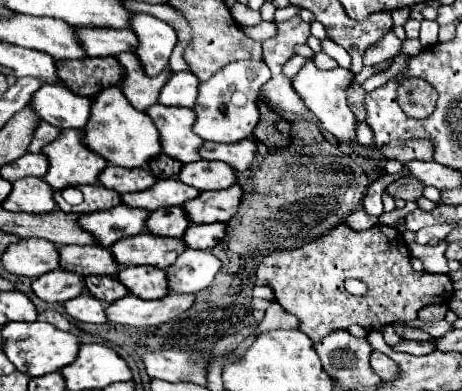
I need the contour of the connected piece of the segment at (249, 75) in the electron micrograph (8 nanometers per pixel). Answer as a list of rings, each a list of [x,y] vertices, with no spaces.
[[[236,61],[226,65],[216,73],[210,81],[200,83],[200,97],[194,107],[196,125],[194,131],[204,141],[216,143],[238,143],[242,139],[252,137],[252,131],[258,123],[258,95],[260,87],[268,81],[270,69],[264,61]]]

